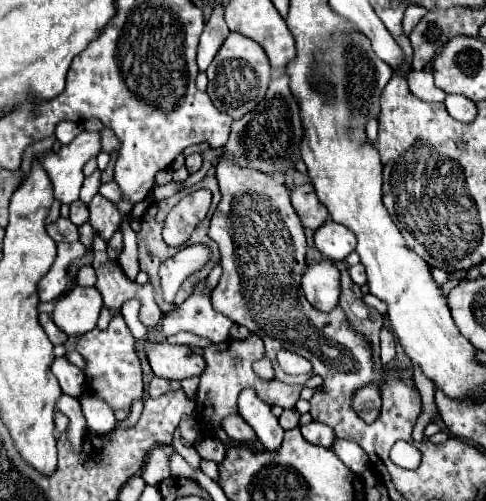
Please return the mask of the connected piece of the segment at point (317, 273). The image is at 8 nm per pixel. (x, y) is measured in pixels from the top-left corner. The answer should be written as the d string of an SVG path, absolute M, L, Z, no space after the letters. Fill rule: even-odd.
M315 262L303 274L301 288L311 306L321 312L331 312L339 302L339 270L335 270L333 262Z

